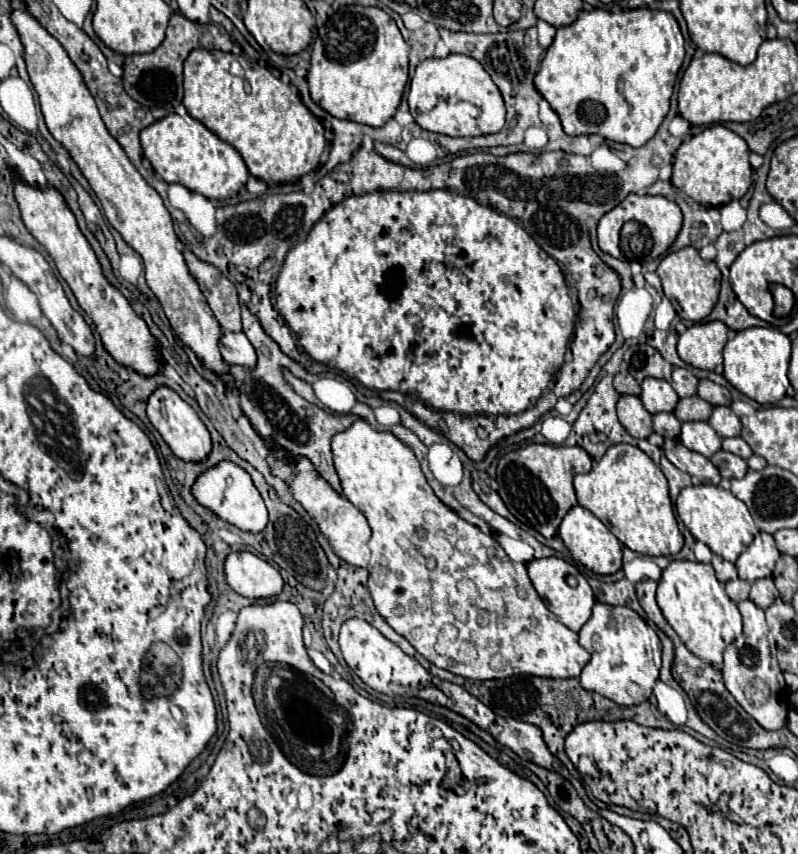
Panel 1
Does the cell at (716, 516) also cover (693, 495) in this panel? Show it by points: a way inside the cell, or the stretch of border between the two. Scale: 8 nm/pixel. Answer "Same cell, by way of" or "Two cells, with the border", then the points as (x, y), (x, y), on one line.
Same cell, by way of (704, 507)

